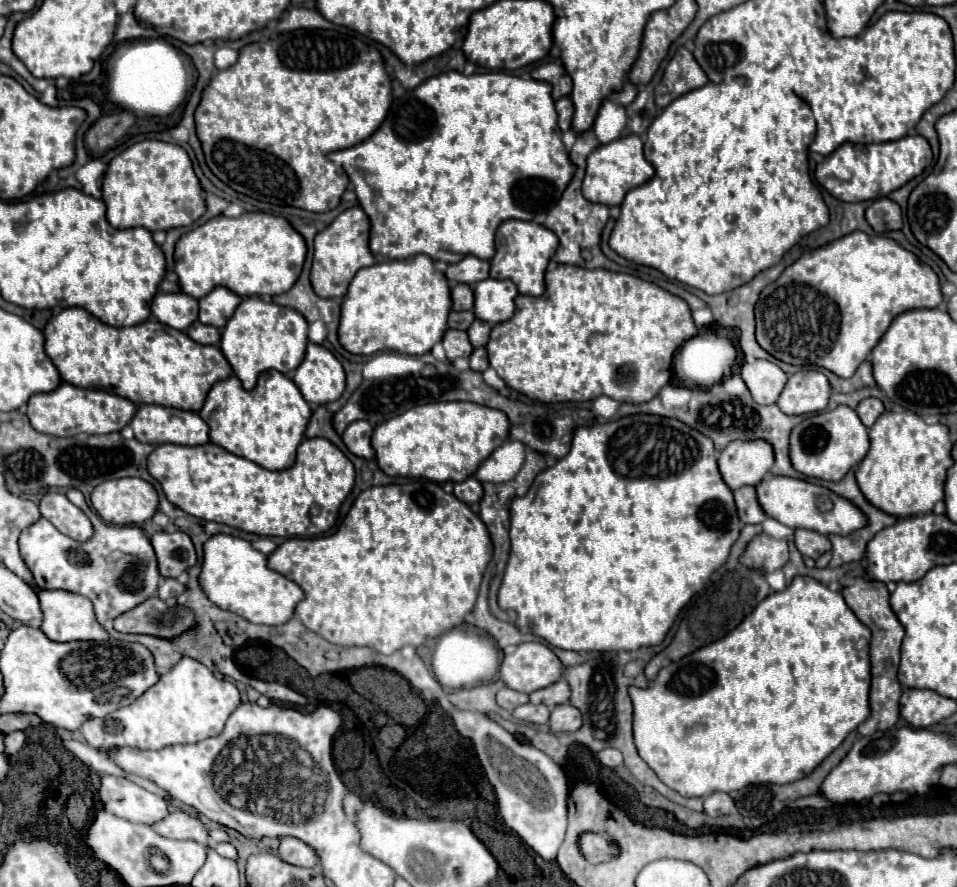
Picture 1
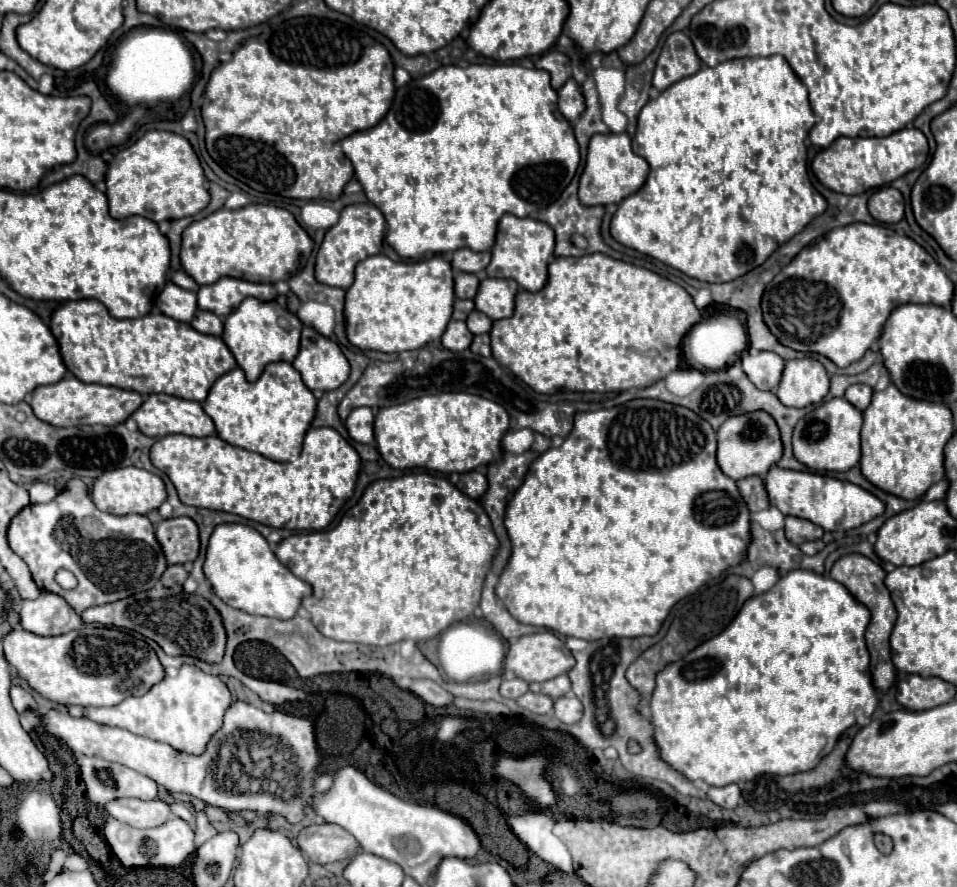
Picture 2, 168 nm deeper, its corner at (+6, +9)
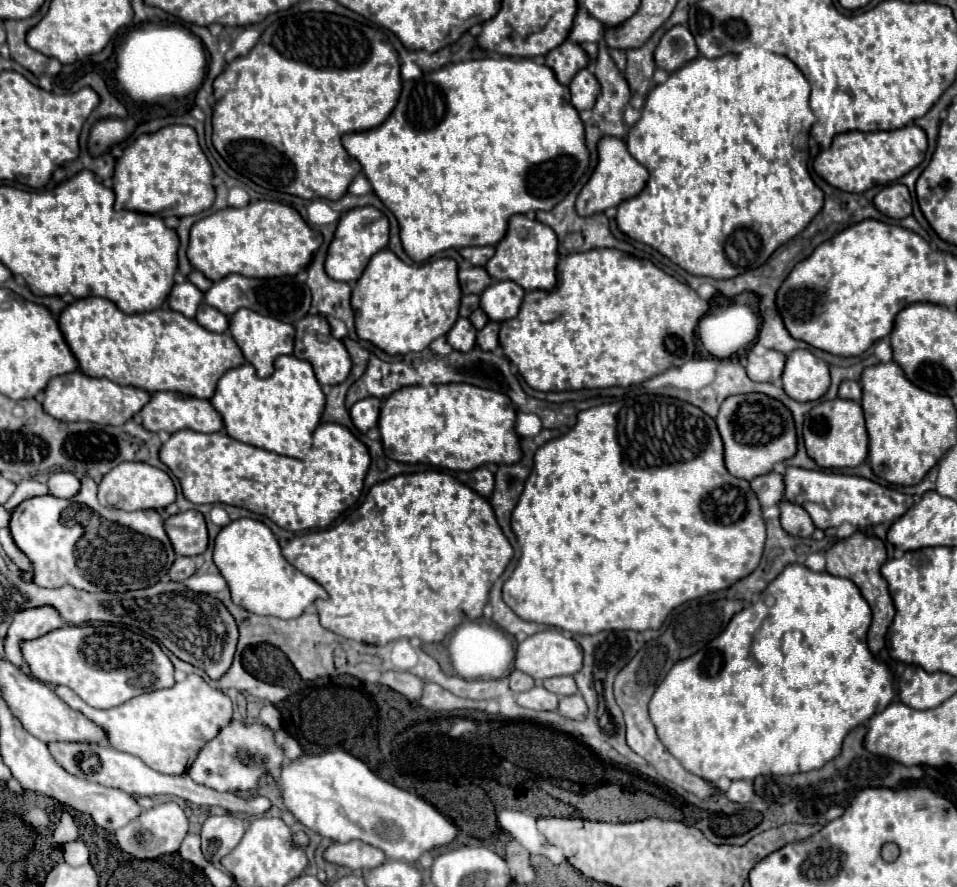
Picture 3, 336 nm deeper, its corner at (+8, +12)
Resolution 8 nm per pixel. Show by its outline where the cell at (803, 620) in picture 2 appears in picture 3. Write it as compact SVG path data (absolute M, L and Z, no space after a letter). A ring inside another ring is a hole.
M786 565L784 571L764 589L762 597L744 607L740 613L732 617L728 627L710 641L700 653L694 653L692 657L686 657L684 661L678 661L664 681L656 687L656 693L650 699L650 719L656 727L656 733L664 747L684 765L686 771L702 777L704 781L718 781L720 777L726 777L730 781L734 779L754 779L758 775L788 775L788 773L800 773L800 771L812 771L820 769L826 761L836 757L842 747L842 739L848 731L852 731L856 725L868 721L874 713L880 713L888 707L888 703L894 699L894 677L890 669L884 663L878 663L874 655L868 651L866 645L866 631L872 621L870 605L864 601L856 585L848 579L834 577L826 571L816 573L804 565Z

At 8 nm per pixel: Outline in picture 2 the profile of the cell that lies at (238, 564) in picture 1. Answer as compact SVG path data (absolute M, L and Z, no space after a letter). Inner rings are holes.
M220 524L214 530L206 550L204 574L220 600L254 616L290 620L300 608L302 598L312 594L312 586L296 578L276 558L266 538L246 524Z

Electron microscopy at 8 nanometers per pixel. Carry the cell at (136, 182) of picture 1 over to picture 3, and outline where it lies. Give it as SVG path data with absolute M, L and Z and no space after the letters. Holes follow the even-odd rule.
M168 125L156 133L140 135L128 145L114 167L114 209L150 215L196 215L214 203L212 167L198 145L196 131L188 125Z

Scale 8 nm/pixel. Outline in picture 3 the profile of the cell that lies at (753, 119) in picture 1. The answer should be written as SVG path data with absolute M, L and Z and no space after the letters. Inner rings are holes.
M778 45L778 53L768 51L764 47L754 47L754 53L738 53L738 55L728 53L716 59L696 57L684 67L680 67L678 71L674 71L666 83L656 85L648 93L648 99L642 109L642 117L628 133L628 139L626 139L628 151L648 169L650 179L636 197L630 197L618 205L618 215L616 215L618 229L630 239L636 239L640 243L654 247L656 251L660 251L672 263L680 265L690 275L704 275L712 279L732 279L750 269L762 267L768 261L768 257L782 243L798 235L824 205L824 193L820 191L820 187L814 185L808 173L808 131L816 121L816 117L808 107L808 97L810 97L810 83L800 73L800 69L792 61L788 61L784 53L780 53L780 45Z

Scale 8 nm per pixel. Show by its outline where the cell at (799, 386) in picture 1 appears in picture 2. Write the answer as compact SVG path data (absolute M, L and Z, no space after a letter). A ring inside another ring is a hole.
M816 358L788 360L776 396L786 406L806 408L820 404L828 394L828 388L830 378Z

